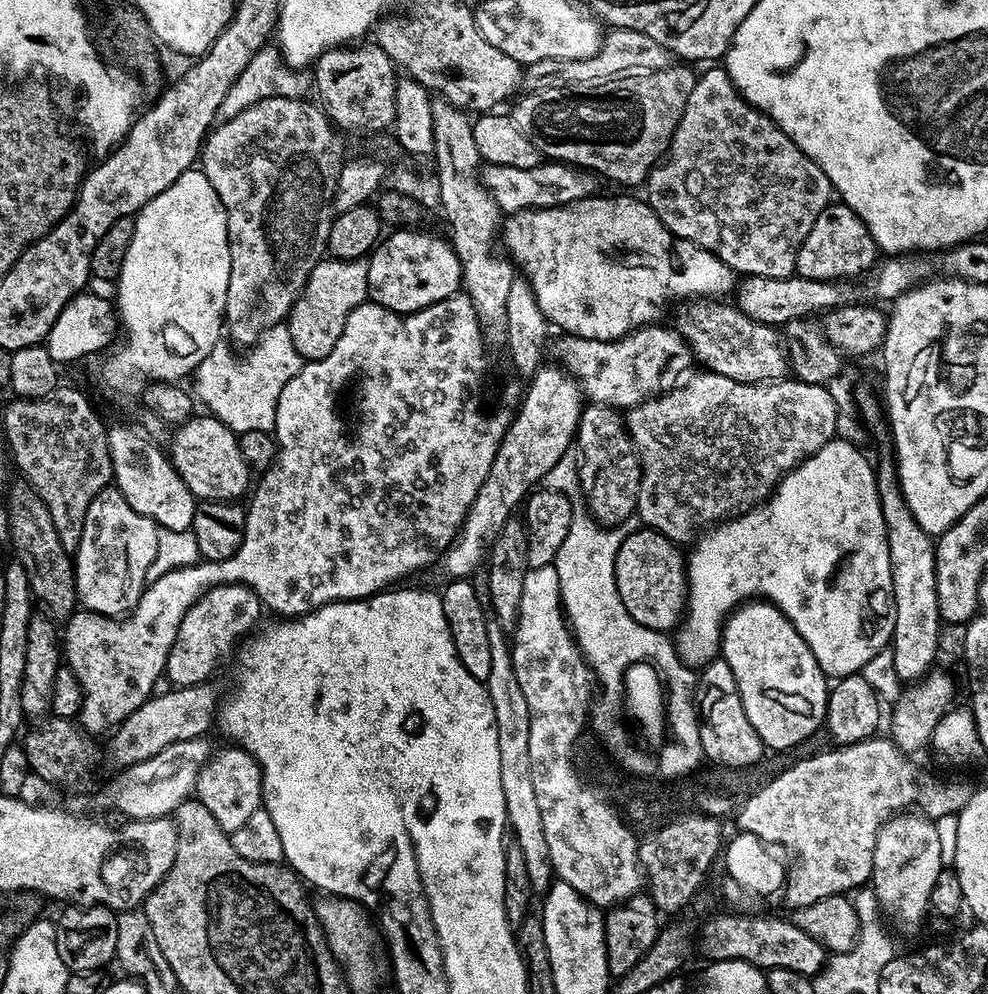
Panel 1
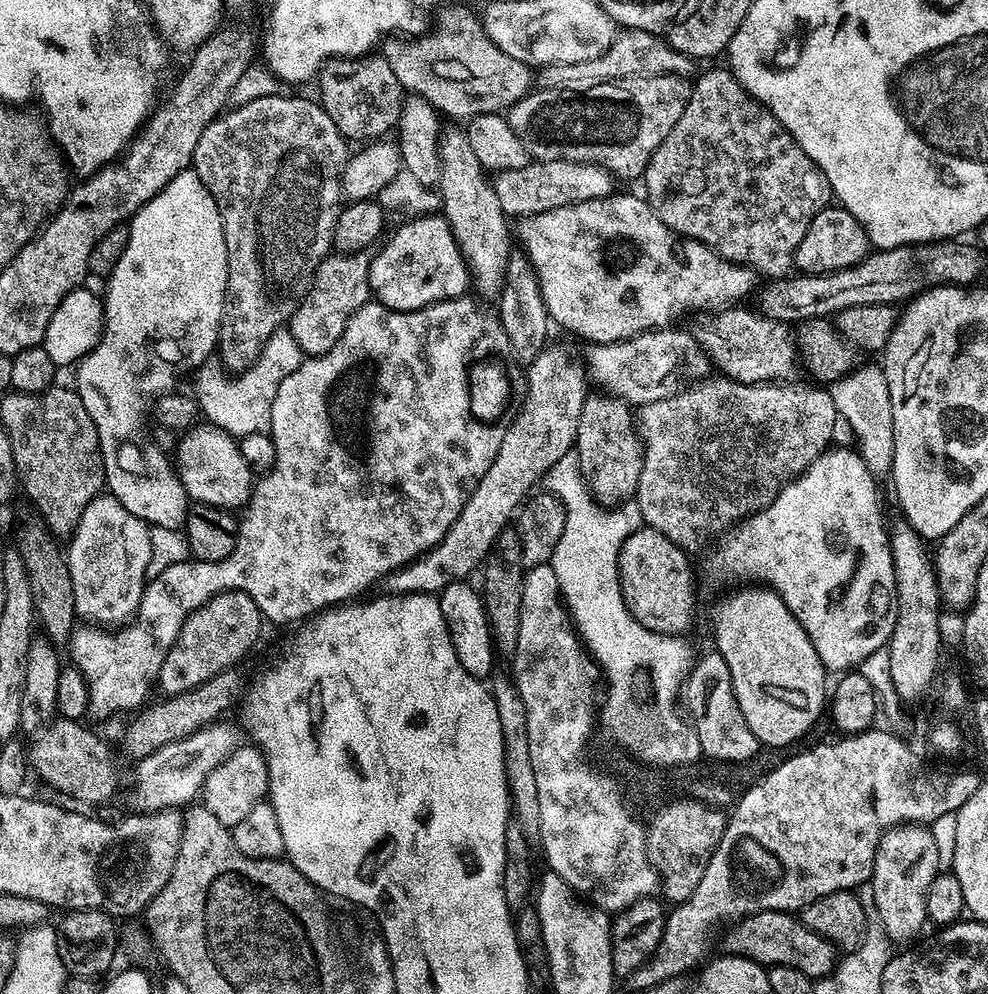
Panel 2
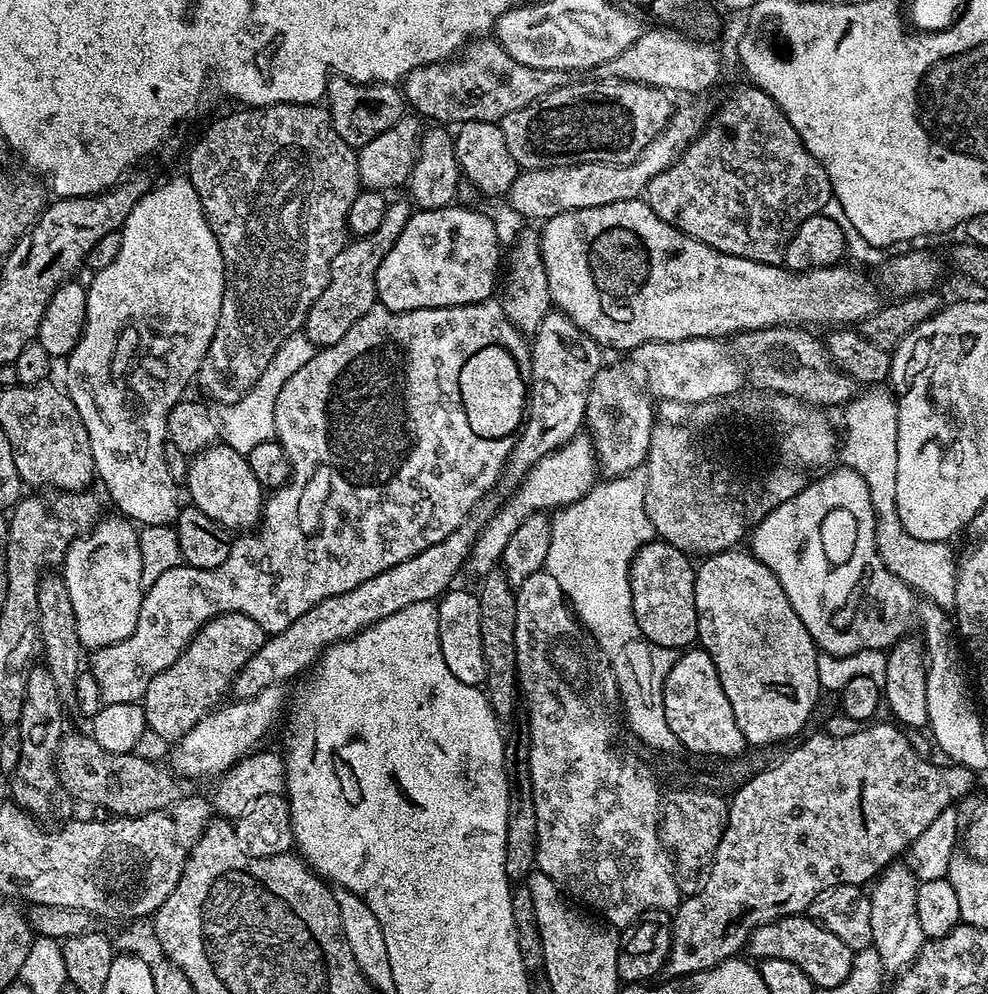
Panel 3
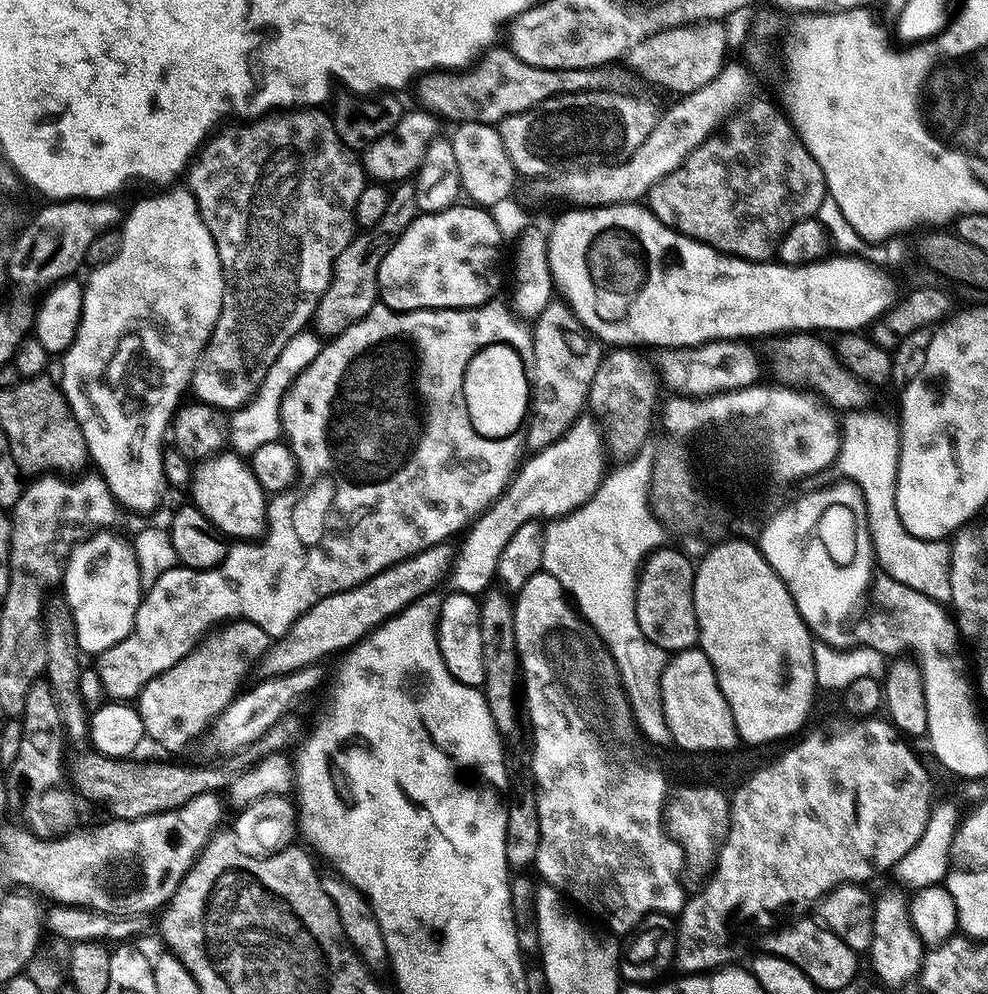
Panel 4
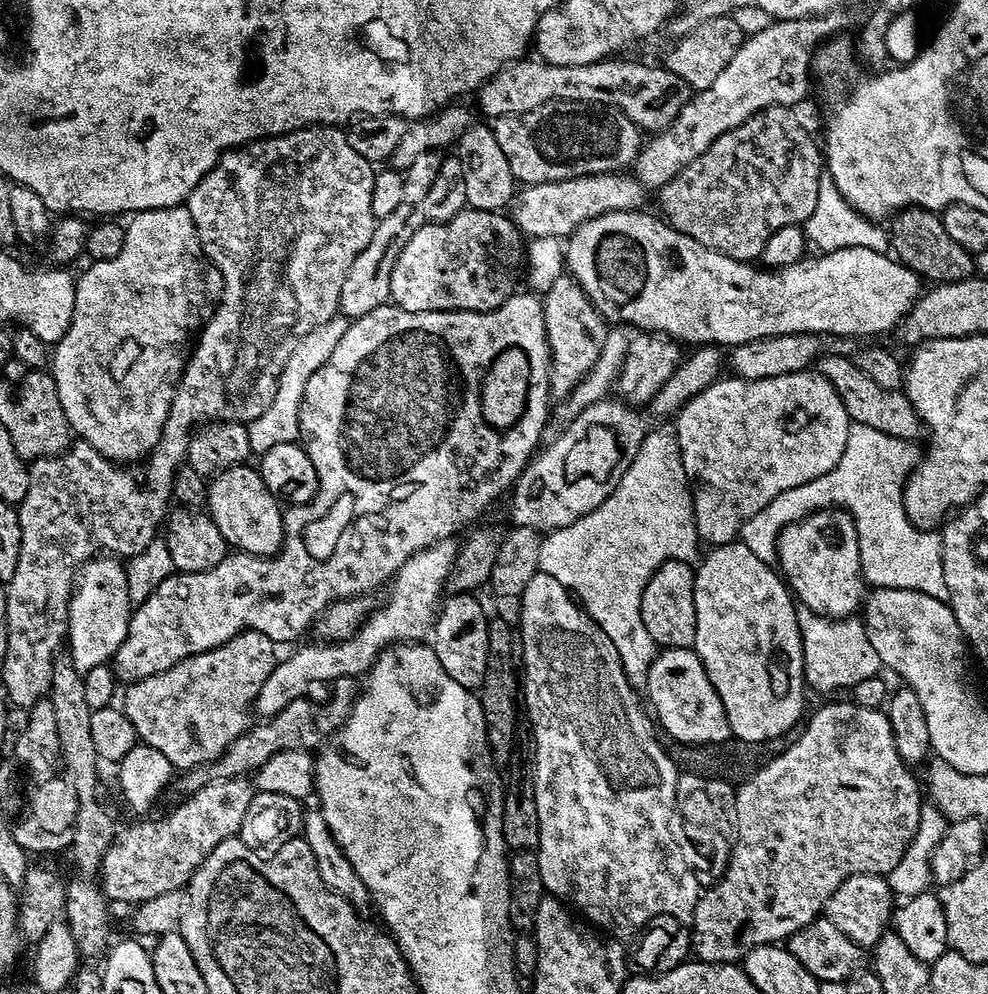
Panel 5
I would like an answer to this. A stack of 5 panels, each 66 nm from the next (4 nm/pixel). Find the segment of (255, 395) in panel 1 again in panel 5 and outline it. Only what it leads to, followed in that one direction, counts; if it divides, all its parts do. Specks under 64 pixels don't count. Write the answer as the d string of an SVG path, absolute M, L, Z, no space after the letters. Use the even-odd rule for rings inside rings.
M337 314L322 326L314 326L314 330L310 330L305 336L299 337L291 345L291 348L293 347L292 353L289 354L288 361L284 364L284 373L281 374L280 380L278 379L276 384L275 398L257 420L250 420L247 423L248 438L253 453L259 454L270 450L270 446L278 446L276 440L291 442L288 436L296 440L292 432L299 437L300 423L297 420L297 414L300 412L300 402L306 388L306 382L310 380L310 374L317 372L326 362L326 358L330 358L330 354L334 352L334 346L338 346L342 334L346 334L349 323L349 317Z

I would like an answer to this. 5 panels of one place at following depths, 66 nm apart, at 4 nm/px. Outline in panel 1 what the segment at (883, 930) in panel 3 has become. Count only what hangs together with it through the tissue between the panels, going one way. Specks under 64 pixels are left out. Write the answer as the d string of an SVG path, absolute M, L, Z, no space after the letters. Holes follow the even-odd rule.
M912 810L891 816L880 828L874 846L870 888L876 891L875 903L885 913L896 911L897 918L904 924L918 923L924 911L929 911L928 896L934 890L934 882L938 882L938 874L944 867L938 833L929 817Z

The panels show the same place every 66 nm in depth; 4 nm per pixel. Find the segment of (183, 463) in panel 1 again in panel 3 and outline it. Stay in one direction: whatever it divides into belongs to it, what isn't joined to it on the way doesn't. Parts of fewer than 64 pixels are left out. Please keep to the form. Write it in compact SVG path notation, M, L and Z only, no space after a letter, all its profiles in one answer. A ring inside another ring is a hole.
M217 442L208 448L203 448L195 456L191 457L188 468L188 496L191 507L202 510L206 518L214 518L224 528L229 530L252 530L260 523L260 518L264 510L266 499L265 489L260 487L258 478L254 478L254 473L248 465L248 457L245 453L234 450L229 444Z

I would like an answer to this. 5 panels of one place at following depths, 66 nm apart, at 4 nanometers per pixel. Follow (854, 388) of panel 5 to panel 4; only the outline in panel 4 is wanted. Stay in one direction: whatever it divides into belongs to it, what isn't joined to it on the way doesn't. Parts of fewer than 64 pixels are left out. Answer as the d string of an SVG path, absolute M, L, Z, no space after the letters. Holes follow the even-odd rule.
M806 332L785 335L777 339L772 348L776 362L772 372L781 385L800 386L823 397L837 413L858 412L869 407L873 389L862 378L858 378L836 357L836 349L831 343L819 340L819 335Z

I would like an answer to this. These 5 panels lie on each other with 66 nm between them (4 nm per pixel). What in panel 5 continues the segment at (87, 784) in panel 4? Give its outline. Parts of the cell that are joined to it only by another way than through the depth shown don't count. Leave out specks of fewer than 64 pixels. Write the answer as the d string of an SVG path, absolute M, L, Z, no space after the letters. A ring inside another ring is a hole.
M351 676L338 678L331 688L332 697L325 704L308 700L309 698L290 702L278 714L256 722L260 724L253 723L241 736L234 738L234 742L230 742L228 749L218 759L212 760L209 764L200 764L196 768L181 771L179 773L181 790L184 794L191 794L215 780L238 780L249 774L255 774L265 762L282 750L319 749L328 737L333 736L344 724L344 719L351 711L352 702L358 694L357 683Z

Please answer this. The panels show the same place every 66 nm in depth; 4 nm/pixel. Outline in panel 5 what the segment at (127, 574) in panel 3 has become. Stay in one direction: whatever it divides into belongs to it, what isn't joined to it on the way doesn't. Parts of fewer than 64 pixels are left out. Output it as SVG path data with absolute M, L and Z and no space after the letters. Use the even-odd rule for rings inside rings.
M98 556L81 565L78 581L68 605L68 654L81 674L111 661L118 646L128 636L132 599L127 587L126 569L121 561Z

